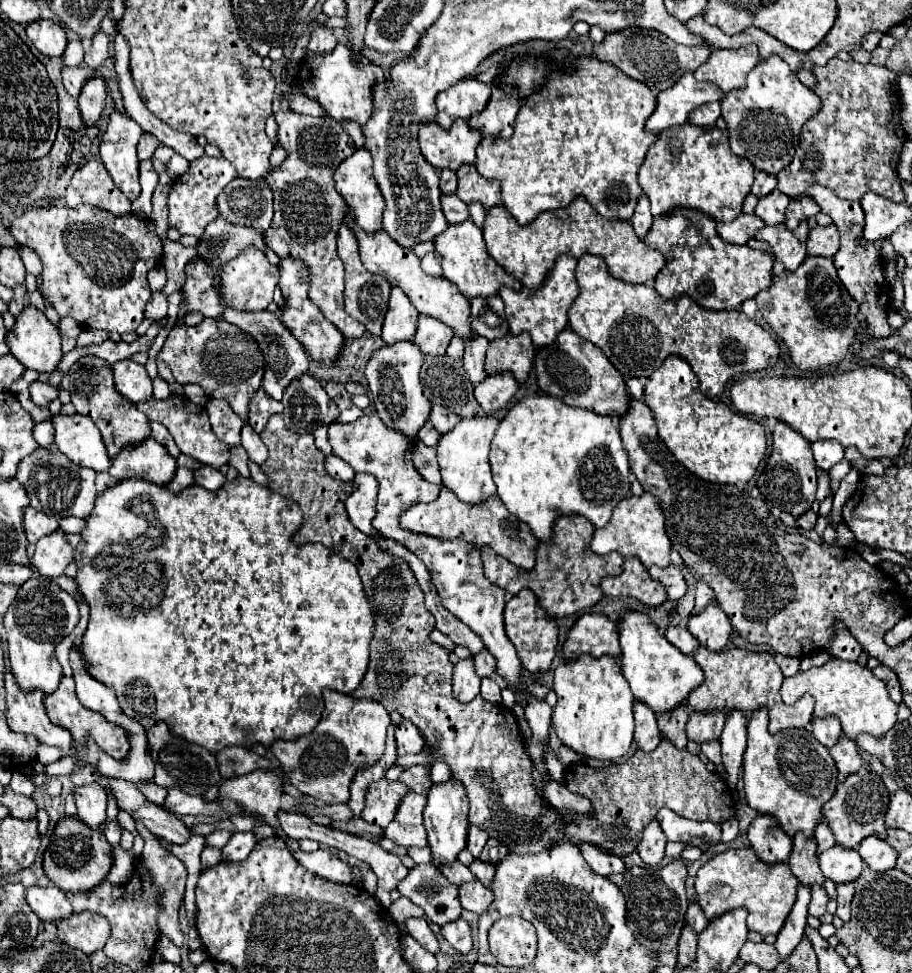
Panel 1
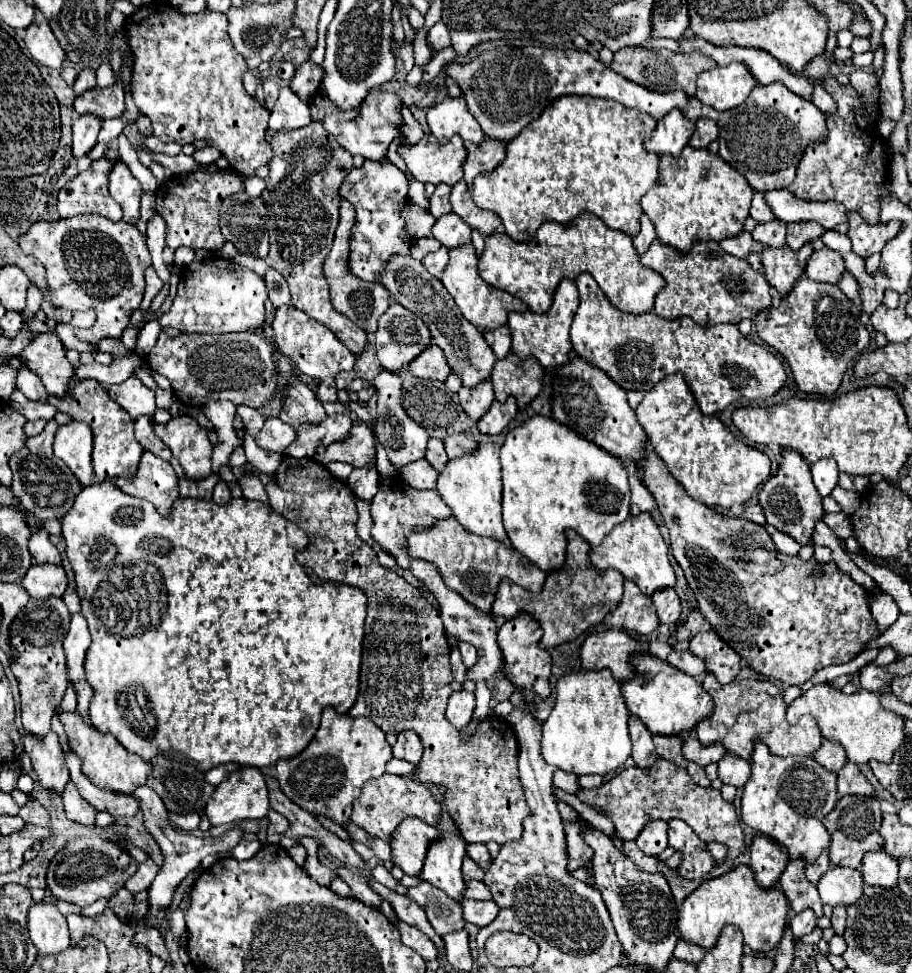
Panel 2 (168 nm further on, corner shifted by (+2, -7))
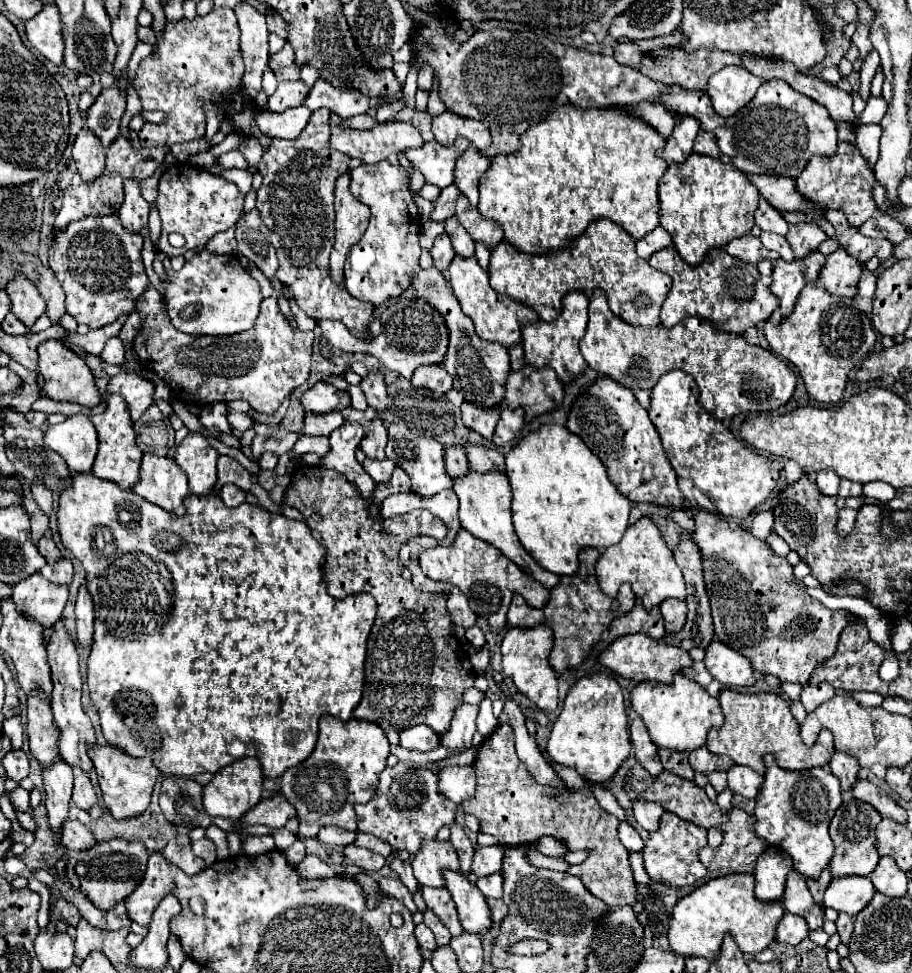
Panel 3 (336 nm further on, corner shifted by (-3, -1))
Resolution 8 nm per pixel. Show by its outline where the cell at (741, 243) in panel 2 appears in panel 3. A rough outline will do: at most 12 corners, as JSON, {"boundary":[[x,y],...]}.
{"boundary":[[746,234],[728,242],[726,252],[734,258],[758,264],[776,252],[766,252],[760,238]]}

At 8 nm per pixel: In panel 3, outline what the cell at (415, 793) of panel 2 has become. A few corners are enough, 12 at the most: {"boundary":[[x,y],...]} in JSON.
{"boundary":[[384,768],[358,830],[414,854],[456,818],[428,768]]}

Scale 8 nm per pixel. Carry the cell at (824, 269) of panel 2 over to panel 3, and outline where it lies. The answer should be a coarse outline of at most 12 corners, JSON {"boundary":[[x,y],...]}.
{"boundary":[[844,248],[826,256],[818,284],[856,296],[860,264]]}

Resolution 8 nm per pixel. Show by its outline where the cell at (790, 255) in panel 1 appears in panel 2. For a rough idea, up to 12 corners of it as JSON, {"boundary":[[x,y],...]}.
{"boundary":[[811,244],[761,252],[765,278],[781,298],[805,272]]}

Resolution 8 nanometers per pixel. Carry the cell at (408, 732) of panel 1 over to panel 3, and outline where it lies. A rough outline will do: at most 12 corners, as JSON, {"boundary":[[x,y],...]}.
{"boundary":[[412,726],[400,732],[406,750],[430,752],[440,738],[430,726]]}

